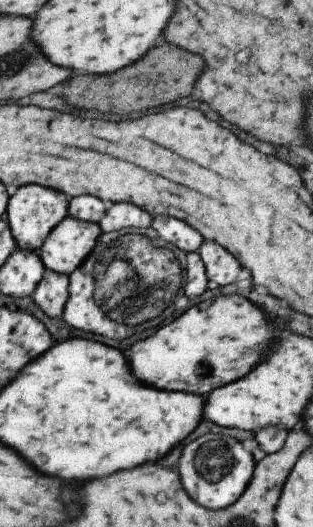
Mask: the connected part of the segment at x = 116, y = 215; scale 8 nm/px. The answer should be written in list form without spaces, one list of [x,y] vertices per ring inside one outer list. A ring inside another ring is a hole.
[[[115,203],[98,223],[102,233],[137,233],[151,239],[159,238],[152,228],[151,215],[131,203]],[[149,227],[149,228],[137,228]]]

